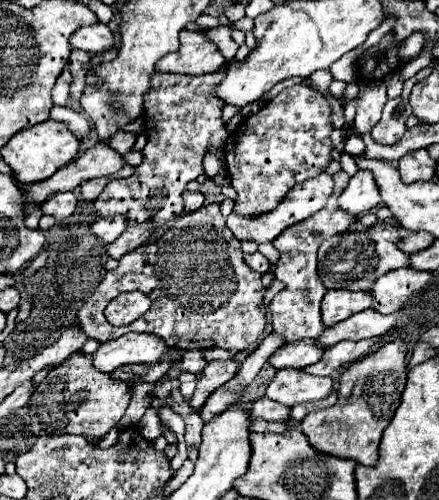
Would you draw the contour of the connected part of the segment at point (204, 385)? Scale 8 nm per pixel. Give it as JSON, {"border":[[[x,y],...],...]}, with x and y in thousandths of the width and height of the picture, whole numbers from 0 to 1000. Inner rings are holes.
{"border":[[[517,718],[517,722],[476,722],[467,734],[467,746],[453,754],[449,762],[449,778],[440,786],[440,794],[431,798],[431,810],[453,822],[458,810],[467,806],[467,798],[503,770],[513,770],[513,762],[526,762],[540,742],[544,742],[544,722],[535,718]]]}

